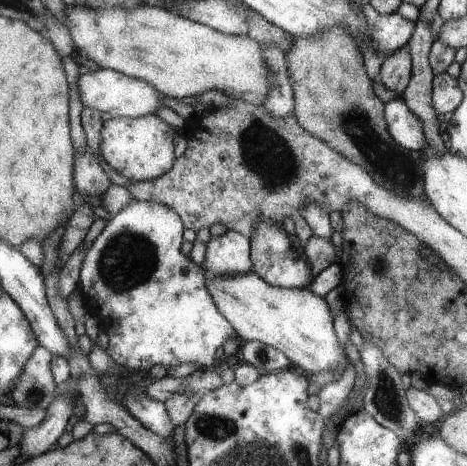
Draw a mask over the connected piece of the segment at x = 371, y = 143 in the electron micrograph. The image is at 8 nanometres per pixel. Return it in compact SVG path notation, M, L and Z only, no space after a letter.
M335 24L314 36L292 36L287 52L287 71L293 88L293 115L306 131L364 166L392 193L428 200L422 184L421 153L403 149L390 137L388 123L382 117L384 105L374 95L362 53L354 37L348 37L346 26Z

